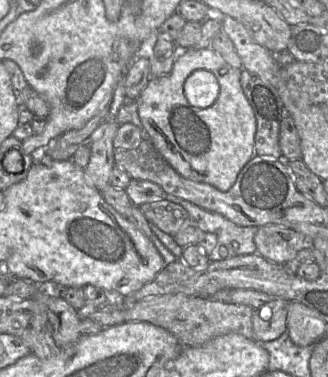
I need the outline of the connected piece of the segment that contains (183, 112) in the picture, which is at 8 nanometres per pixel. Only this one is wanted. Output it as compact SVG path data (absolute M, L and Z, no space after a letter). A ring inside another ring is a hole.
M211 48L179 49L172 70L165 76L150 78L136 100L136 105L146 138L151 141L163 159L187 179L210 184L223 192L228 191L234 185L241 169L255 156L256 118L241 87L240 70L229 65ZM221 67L227 68L226 74L220 74ZM200 69L212 72L219 83L219 95L216 101L207 108L192 106L184 94L184 83L187 77Z

